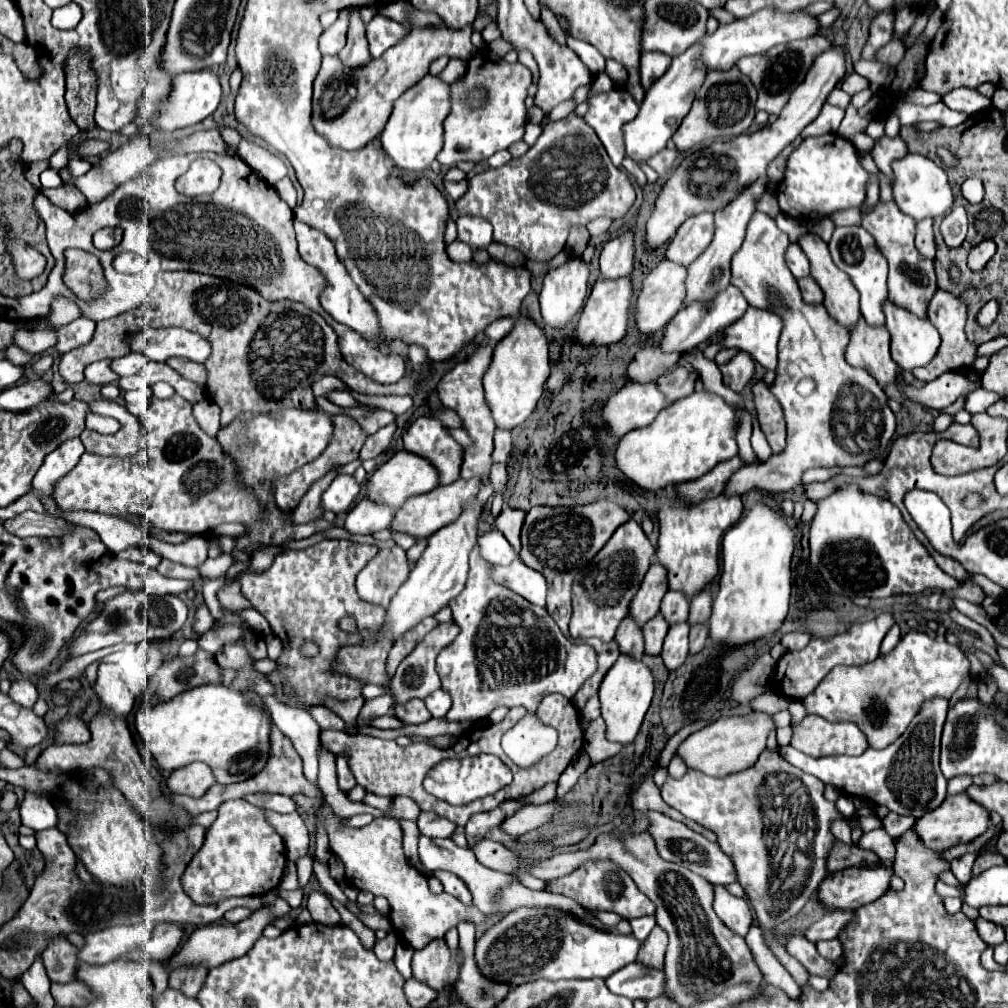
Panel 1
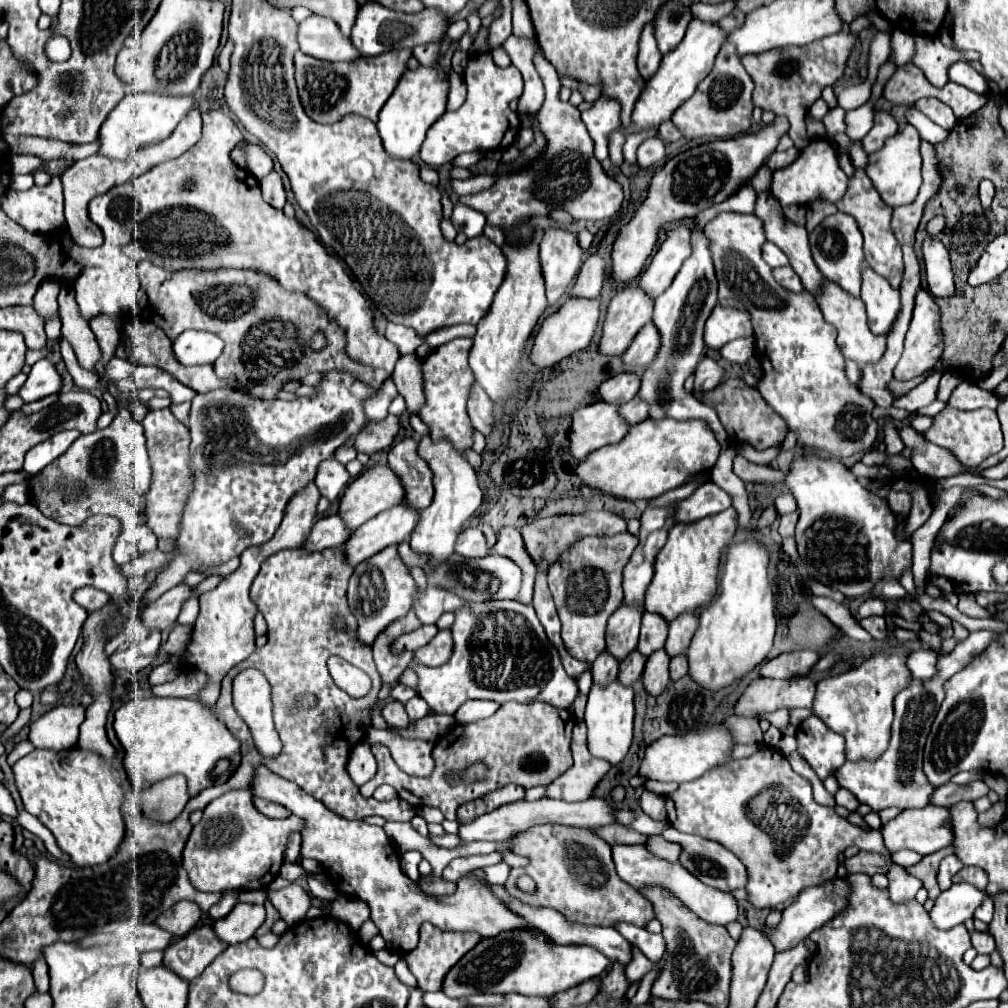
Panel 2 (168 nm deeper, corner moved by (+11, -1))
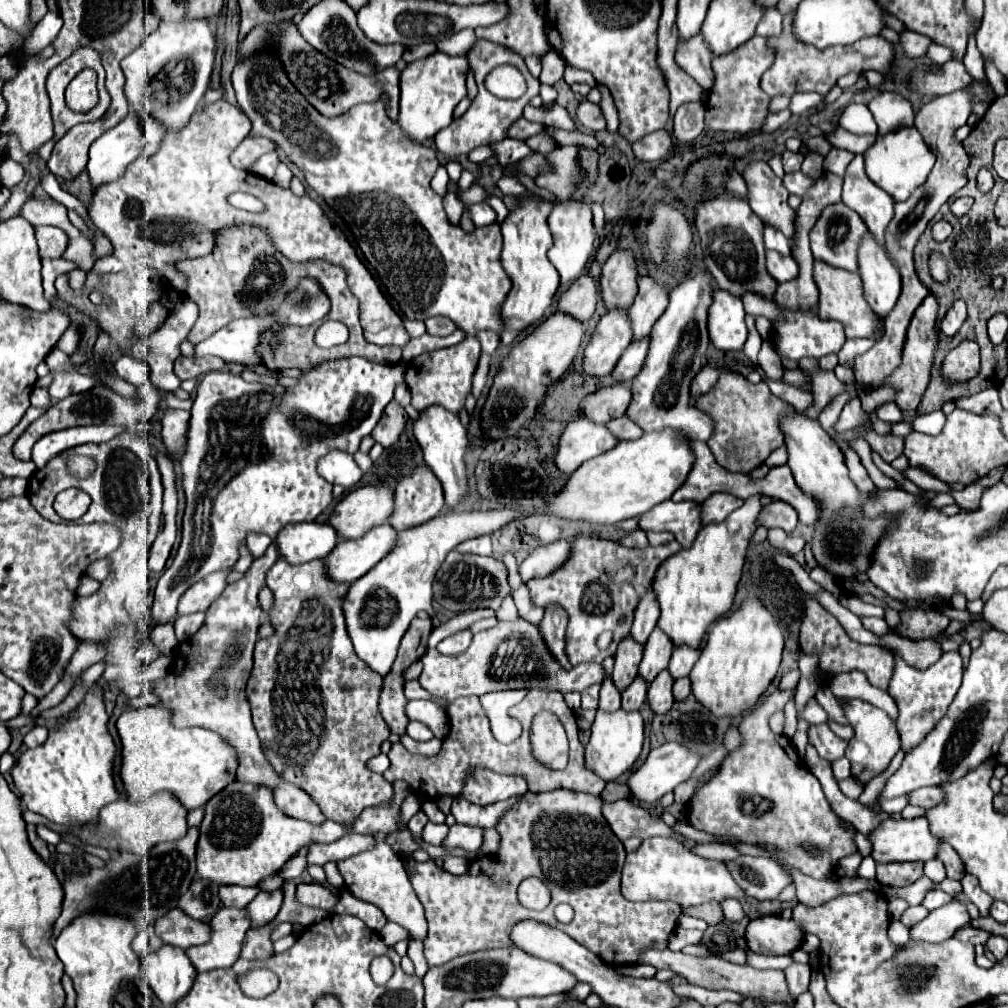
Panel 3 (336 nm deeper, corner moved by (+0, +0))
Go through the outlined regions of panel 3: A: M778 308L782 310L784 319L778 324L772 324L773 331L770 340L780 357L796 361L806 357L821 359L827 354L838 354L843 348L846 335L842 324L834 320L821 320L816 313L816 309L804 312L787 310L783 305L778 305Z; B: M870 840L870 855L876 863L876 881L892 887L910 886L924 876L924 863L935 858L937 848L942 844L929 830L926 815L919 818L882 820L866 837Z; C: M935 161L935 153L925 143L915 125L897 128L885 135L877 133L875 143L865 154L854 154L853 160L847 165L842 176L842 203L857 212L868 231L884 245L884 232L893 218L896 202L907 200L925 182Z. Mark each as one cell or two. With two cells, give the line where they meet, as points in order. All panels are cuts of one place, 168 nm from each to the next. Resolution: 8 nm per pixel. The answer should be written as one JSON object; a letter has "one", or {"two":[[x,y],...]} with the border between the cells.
{"A":"one","B":{"two":[[876,863],[905,861],[919,861],[923,863]]},"C":{"two":[[864,155],[863,162],[866,176],[885,191],[895,203]]}}

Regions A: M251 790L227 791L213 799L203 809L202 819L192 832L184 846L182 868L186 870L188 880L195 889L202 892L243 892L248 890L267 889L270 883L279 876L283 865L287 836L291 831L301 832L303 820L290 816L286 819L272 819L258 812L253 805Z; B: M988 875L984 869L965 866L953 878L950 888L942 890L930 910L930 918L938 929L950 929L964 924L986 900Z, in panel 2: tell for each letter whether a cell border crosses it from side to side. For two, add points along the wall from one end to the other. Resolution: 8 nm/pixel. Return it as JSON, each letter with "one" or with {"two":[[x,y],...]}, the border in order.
{"A":"one","B":{"two":[[953,883],[967,881],[979,888],[984,888]]}}

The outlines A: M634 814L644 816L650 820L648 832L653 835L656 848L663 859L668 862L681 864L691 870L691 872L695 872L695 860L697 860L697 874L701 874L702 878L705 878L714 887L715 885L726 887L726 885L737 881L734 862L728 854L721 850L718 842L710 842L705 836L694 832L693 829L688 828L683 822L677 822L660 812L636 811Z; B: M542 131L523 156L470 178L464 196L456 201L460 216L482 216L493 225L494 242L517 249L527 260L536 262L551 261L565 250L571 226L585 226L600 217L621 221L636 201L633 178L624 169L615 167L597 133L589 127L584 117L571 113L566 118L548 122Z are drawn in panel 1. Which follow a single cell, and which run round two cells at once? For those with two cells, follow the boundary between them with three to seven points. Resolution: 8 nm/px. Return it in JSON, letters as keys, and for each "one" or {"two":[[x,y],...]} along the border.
{"A":"one","B":"one"}

